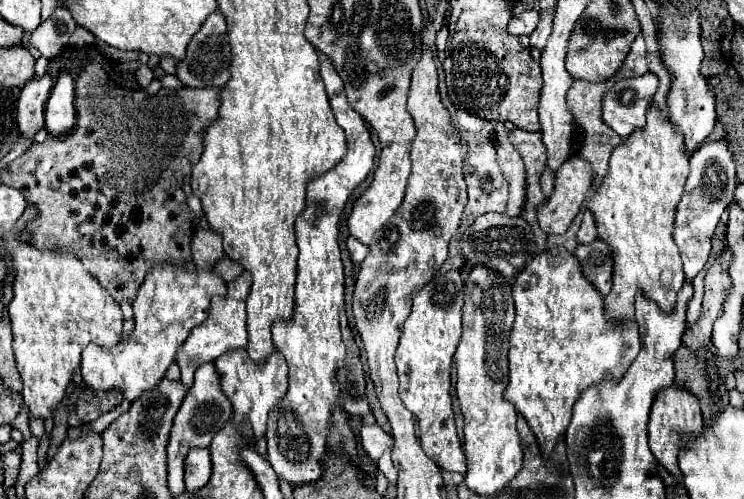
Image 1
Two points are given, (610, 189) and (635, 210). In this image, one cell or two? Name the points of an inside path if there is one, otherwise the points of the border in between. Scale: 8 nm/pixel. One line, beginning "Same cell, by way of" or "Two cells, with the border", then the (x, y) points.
Same cell, by way of (615, 190)

